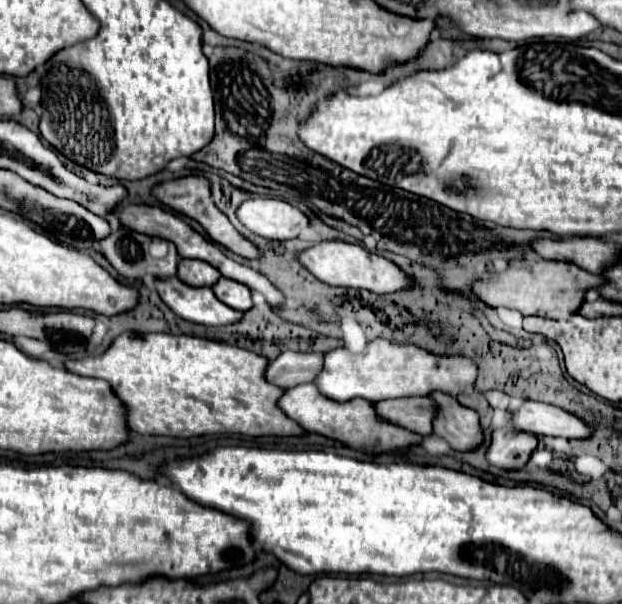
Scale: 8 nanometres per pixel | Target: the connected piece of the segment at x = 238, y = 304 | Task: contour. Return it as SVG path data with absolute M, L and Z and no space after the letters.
M218 279L218 283L212 287L214 295L226 303L228 307L232 309L238 309L238 311L250 311L252 309L252 295L250 295L250 289L238 281L232 281L232 279Z

